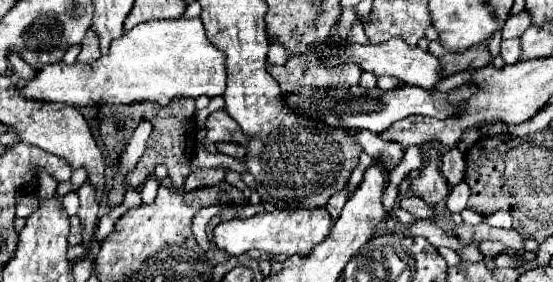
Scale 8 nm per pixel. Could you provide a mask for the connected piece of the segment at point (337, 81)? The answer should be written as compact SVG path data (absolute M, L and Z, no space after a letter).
M311 52L305 56L291 56L285 66L267 66L267 70L279 82L285 94L299 94L305 88L351 88L359 84L361 76L361 68L349 62L337 68L325 68Z

